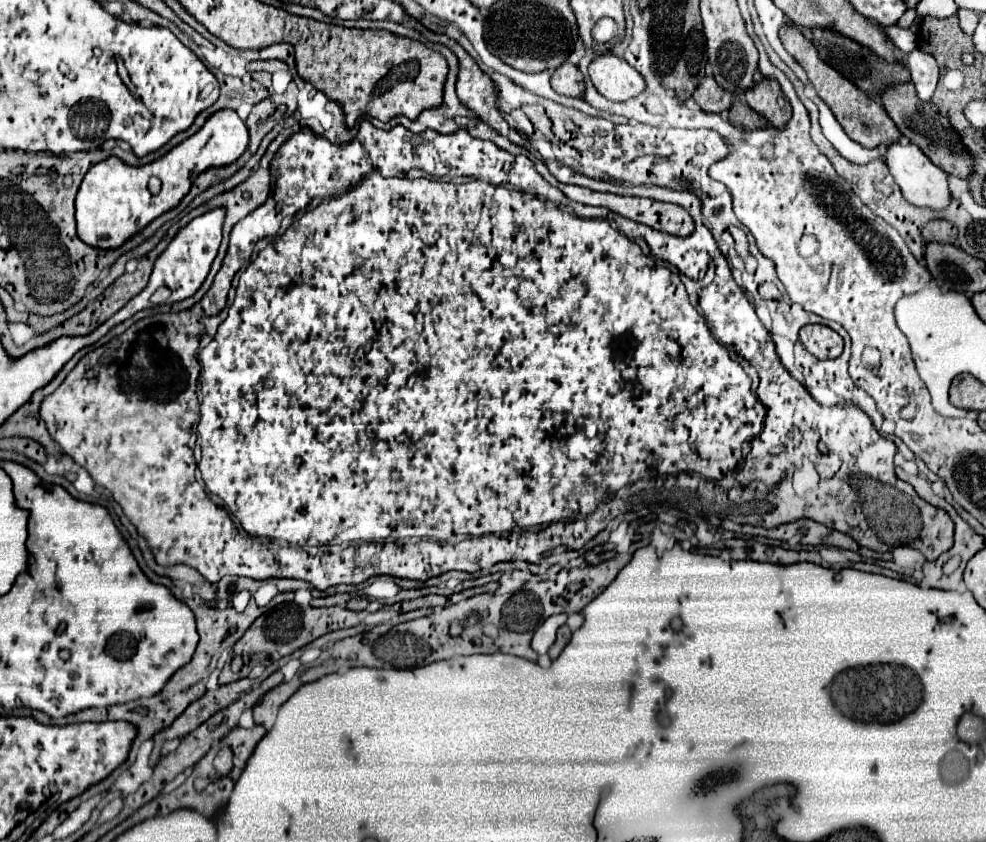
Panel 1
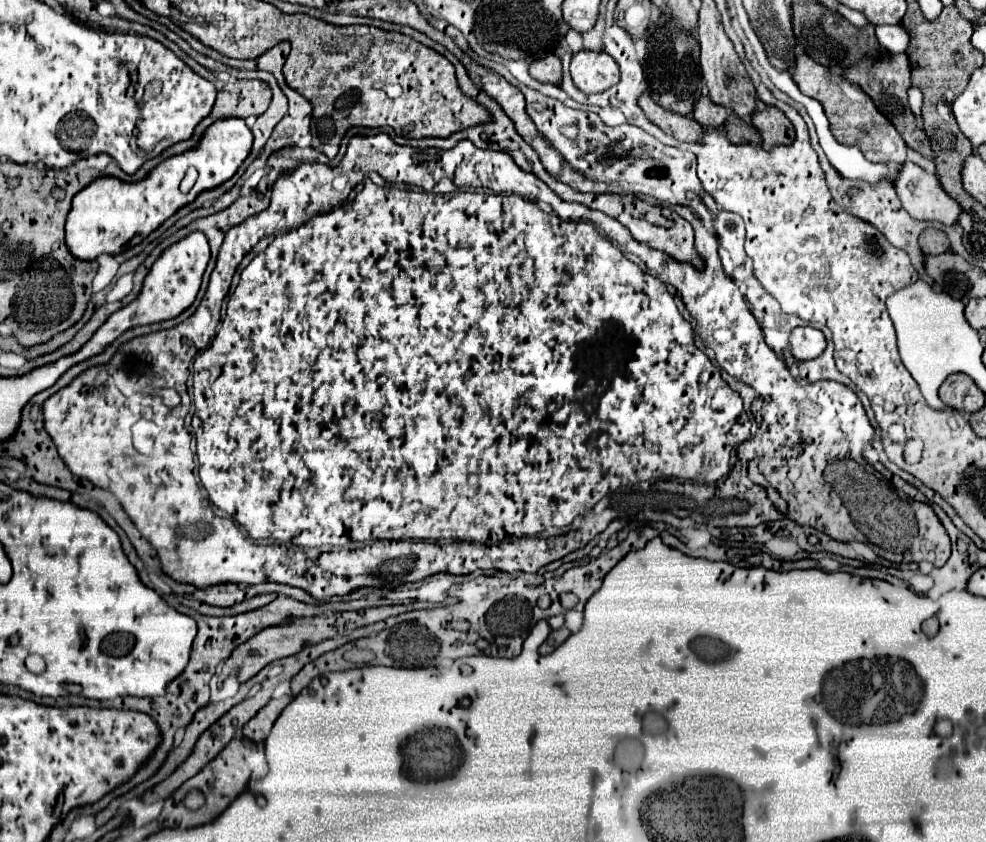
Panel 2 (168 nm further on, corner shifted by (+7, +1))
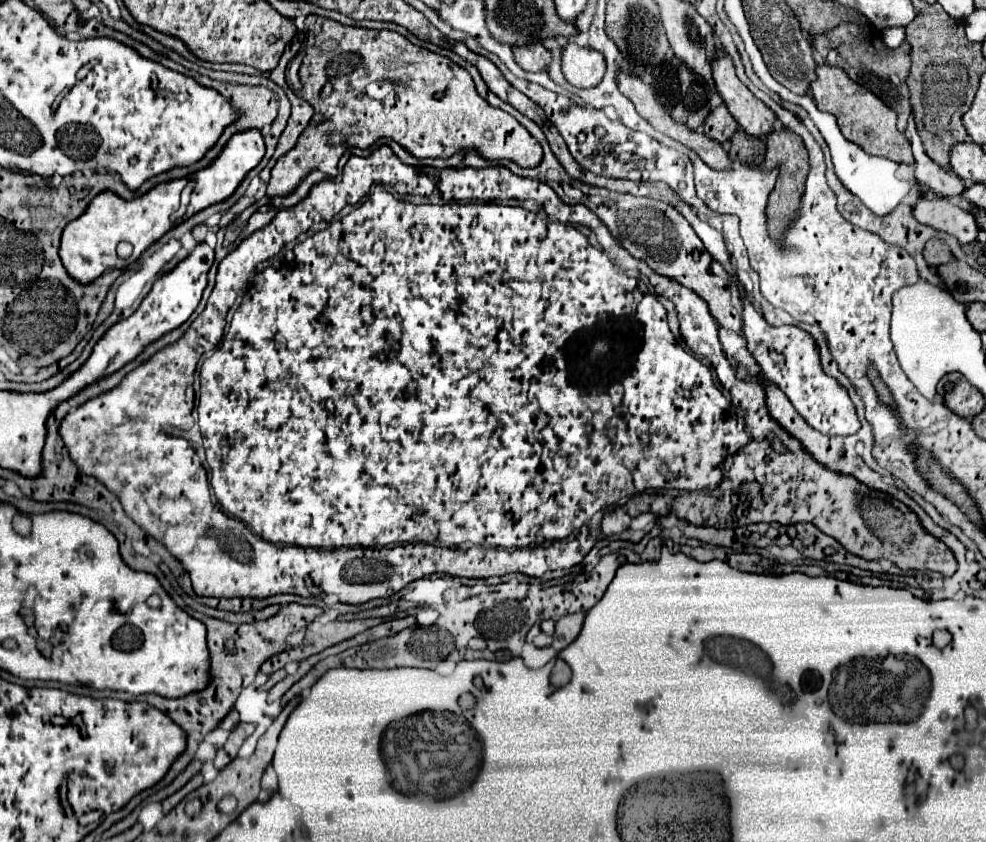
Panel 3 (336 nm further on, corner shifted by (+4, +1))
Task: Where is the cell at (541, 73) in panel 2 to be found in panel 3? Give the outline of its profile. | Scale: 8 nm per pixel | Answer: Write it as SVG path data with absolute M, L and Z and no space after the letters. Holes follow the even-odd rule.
M539 42L525 44L525 46L511 46L515 62L527 70L527 72L539 72L547 68L547 62L551 62L549 50L545 50Z

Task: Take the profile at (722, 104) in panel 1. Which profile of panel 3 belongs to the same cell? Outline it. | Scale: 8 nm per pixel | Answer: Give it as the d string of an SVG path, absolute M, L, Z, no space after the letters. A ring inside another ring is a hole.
M721 104L719 108L715 108L709 116L707 116L707 122L703 126L703 132L711 138L711 140L717 140L717 142L729 142L729 138L737 132L737 122L735 118L729 114L729 110Z

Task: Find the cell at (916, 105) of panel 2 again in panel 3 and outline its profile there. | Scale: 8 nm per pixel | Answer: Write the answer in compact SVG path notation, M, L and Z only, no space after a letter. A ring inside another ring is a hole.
M913 118L907 124L905 130L907 140L913 146L913 156L915 156L915 178L925 184L931 192L943 194L943 196L959 196L965 190L965 182L959 180L959 176L955 176L951 170L941 168L939 164L935 164L923 150L921 146L921 138L915 130L915 122Z

